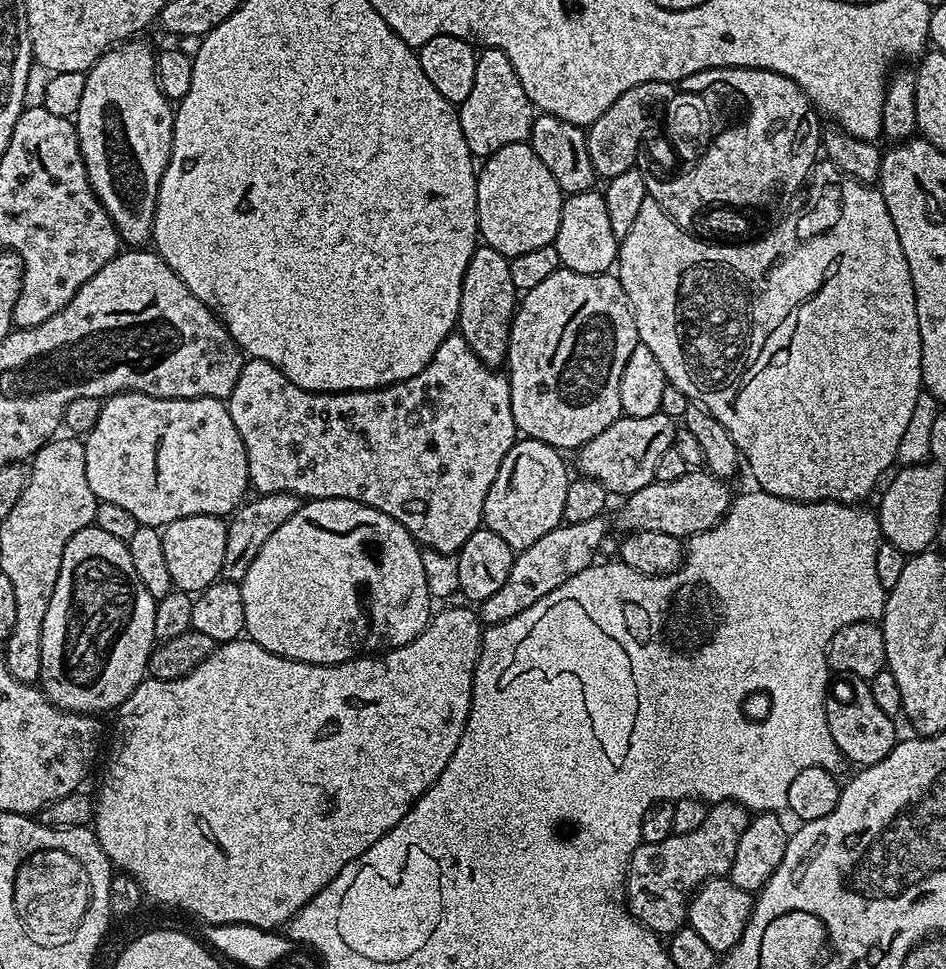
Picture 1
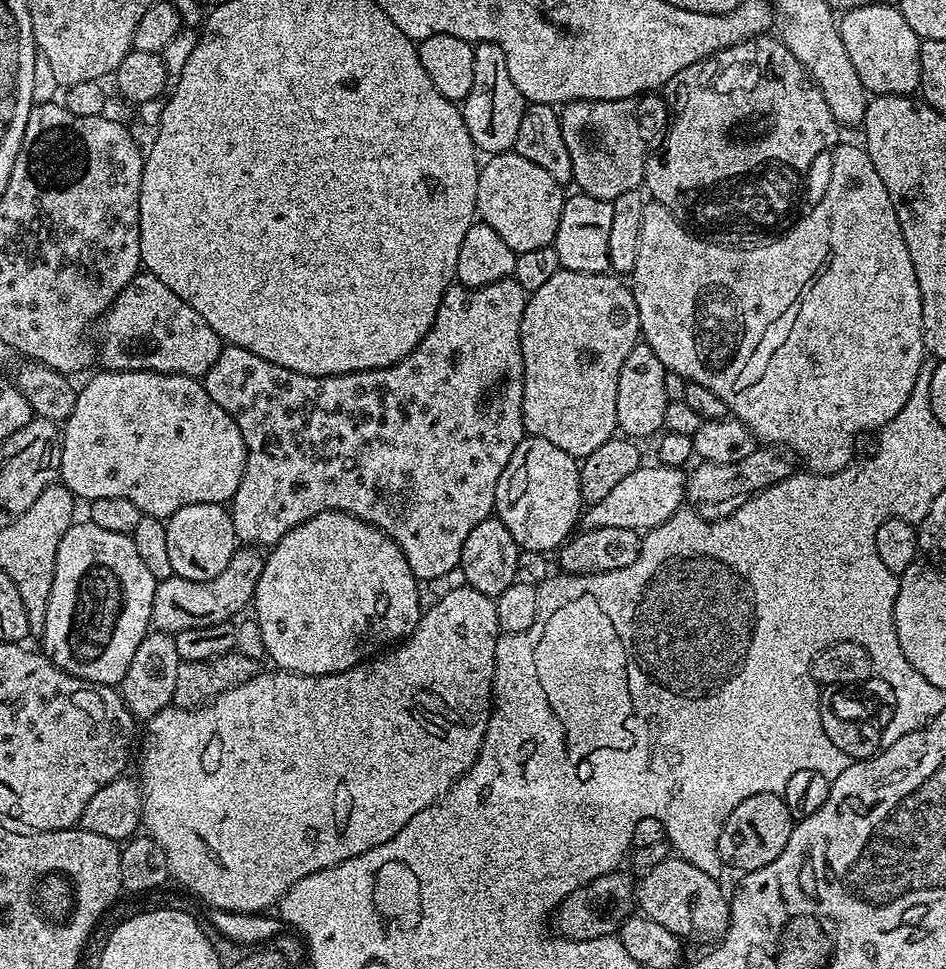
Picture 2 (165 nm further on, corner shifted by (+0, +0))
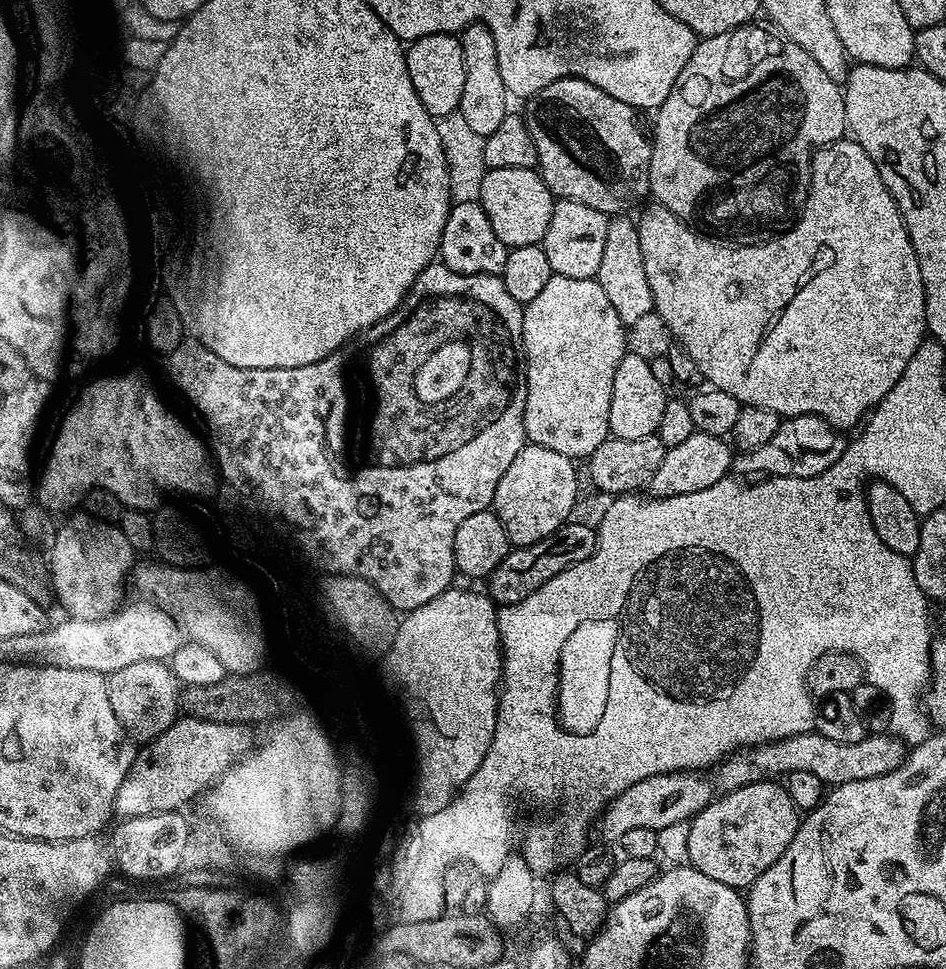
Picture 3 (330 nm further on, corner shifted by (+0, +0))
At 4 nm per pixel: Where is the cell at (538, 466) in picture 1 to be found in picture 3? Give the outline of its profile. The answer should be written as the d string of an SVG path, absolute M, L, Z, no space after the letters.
M537 443L525 447L516 459L506 484L506 492L508 488L511 523L519 535L521 532L525 536L525 541L546 540L573 519L572 511L580 496L580 476L576 468L577 461L572 457L558 454L558 450L546 450Z

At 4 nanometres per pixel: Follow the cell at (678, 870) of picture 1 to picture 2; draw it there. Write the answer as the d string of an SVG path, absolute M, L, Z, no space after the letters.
M624 870L607 872L605 876L594 878L586 886L571 892L562 903L560 903L554 913L555 931L566 940L593 940L603 936L611 936L619 933L620 925L633 915L634 912L634 880L624 873Z

